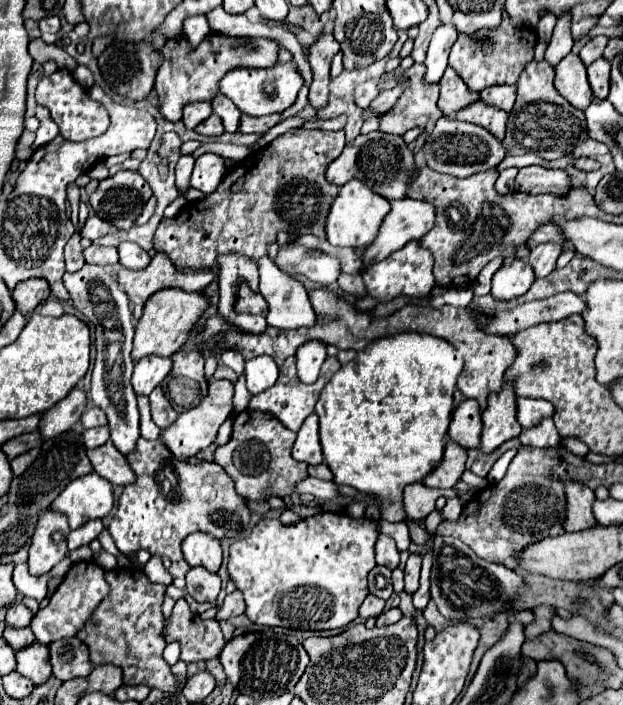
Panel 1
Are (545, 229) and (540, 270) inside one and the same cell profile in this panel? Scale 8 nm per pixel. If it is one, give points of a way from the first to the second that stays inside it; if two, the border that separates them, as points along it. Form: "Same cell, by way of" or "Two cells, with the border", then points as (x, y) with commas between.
Two cells, with the border (532, 244), (538, 245), (548, 242), (555, 242), (565, 246)

